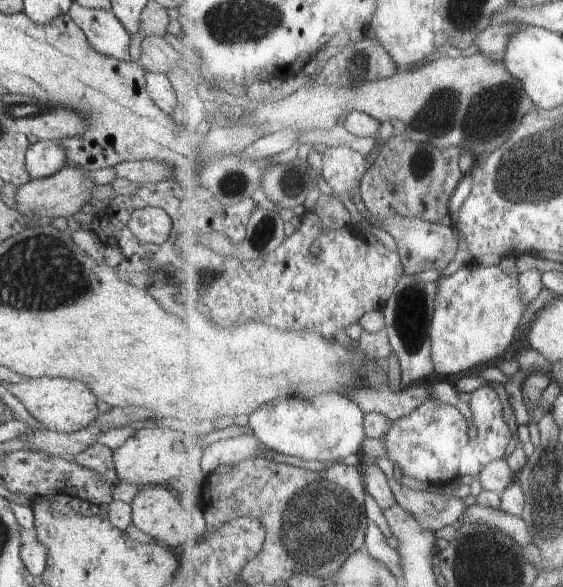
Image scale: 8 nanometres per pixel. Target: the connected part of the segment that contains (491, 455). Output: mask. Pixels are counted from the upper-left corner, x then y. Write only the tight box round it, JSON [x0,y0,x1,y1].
[461,386,514,477]

